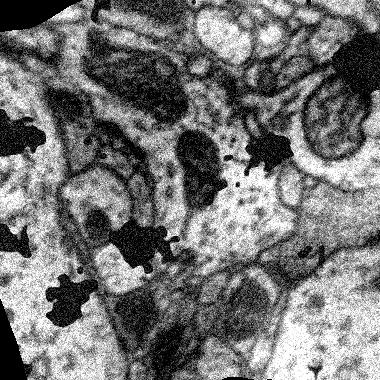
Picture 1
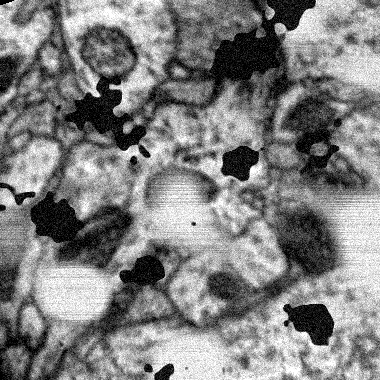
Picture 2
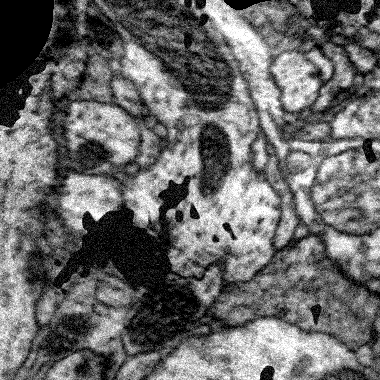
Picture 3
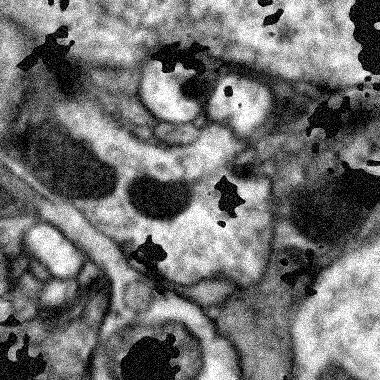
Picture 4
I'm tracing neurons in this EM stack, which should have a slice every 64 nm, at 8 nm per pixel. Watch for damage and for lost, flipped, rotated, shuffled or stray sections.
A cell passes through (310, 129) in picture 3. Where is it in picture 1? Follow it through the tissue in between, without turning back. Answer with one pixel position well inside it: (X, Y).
(296, 66)

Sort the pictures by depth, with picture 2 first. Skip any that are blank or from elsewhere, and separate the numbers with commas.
2, 1, 4, 3

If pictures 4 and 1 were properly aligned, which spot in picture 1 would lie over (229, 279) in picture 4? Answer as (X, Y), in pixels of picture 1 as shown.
(285, 202)

